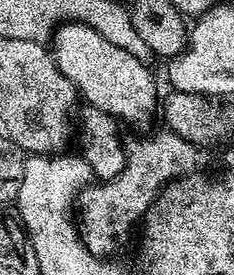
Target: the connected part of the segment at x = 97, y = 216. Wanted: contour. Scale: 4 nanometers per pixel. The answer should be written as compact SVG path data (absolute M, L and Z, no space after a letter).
M160 129L155 135L127 138L125 144L126 164L120 177L109 181L91 182L76 200L82 244L93 255L99 257L113 256L110 254L117 249L118 239L124 238L133 227L135 230L141 224L150 204L167 183L197 168L194 166L198 163L199 148L188 140L182 139L174 131Z

